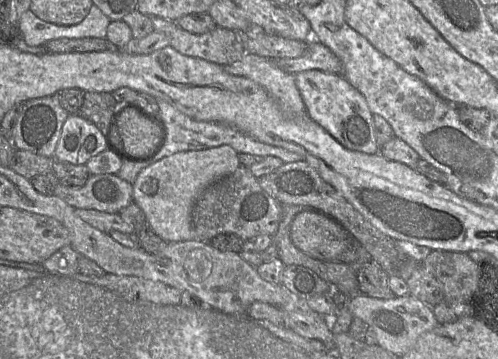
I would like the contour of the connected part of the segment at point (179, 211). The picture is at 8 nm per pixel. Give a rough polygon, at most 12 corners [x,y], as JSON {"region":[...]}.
{"region":[[229,145],[177,152],[139,172],[133,201],[166,242],[240,165]]}

